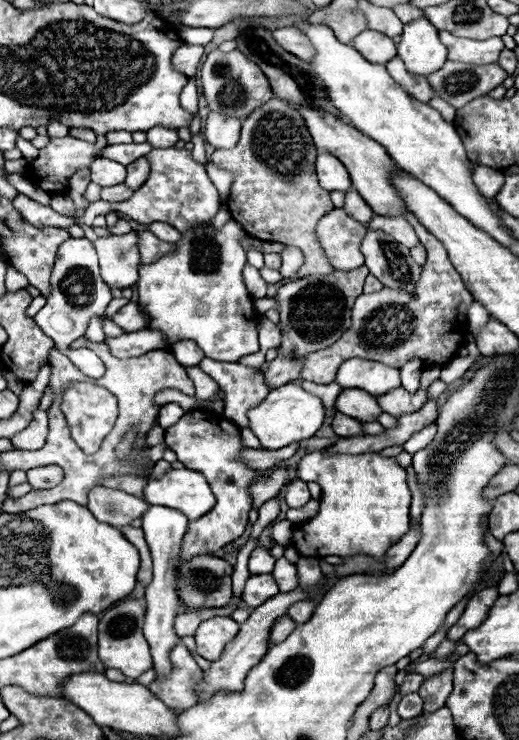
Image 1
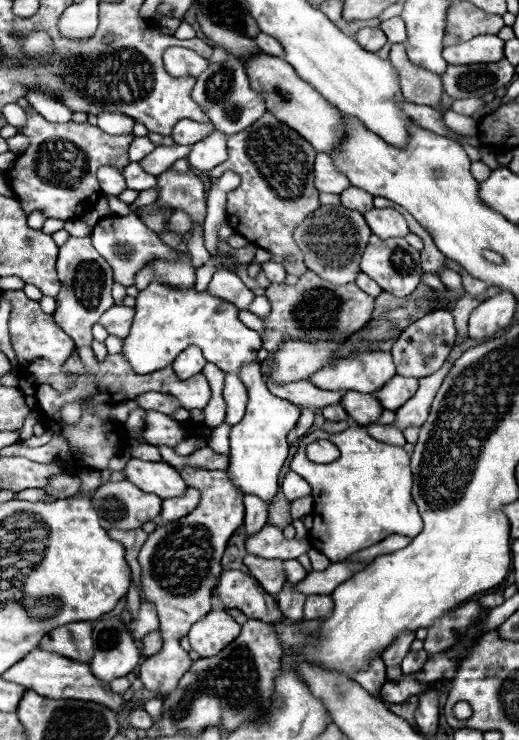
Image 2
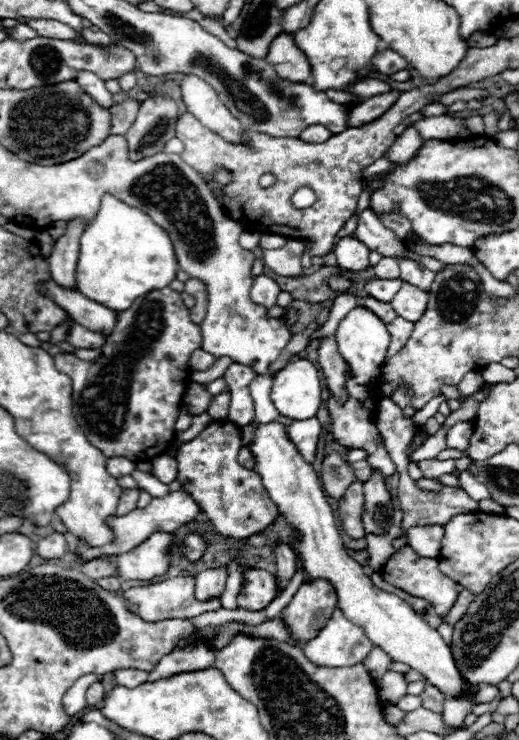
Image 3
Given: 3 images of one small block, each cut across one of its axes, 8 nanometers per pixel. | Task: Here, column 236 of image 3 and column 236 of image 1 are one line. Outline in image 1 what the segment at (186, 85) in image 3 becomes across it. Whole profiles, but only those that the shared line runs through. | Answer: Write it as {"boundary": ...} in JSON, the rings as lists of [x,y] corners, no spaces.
{"boundary":[[[210,112],[206,126],[204,126],[206,144],[210,144],[214,150],[230,150],[238,142],[240,124],[242,122],[236,118],[228,118],[224,114]]]}

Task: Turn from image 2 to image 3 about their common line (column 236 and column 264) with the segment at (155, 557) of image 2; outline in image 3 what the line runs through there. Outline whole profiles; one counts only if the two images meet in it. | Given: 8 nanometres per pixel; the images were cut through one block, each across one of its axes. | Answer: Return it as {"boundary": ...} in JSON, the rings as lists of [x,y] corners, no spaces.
{"boundary":[[[212,422],[194,440],[184,442],[176,454],[178,482],[200,504],[214,528],[232,538],[248,538],[262,532],[278,516],[276,504],[268,498],[260,476],[238,464],[240,428],[230,422]]]}

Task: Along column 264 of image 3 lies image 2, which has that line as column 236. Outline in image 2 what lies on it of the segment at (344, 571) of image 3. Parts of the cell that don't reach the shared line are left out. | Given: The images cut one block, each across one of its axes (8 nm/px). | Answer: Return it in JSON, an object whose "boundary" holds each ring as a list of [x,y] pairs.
{"boundary":[[[258,360],[248,362],[240,368],[238,376],[248,388],[248,404],[244,418],[230,428],[230,466],[228,476],[232,484],[244,494],[258,496],[264,502],[272,502],[278,492],[278,474],[288,456],[288,432],[300,418],[300,408],[268,392],[262,382]]]}

